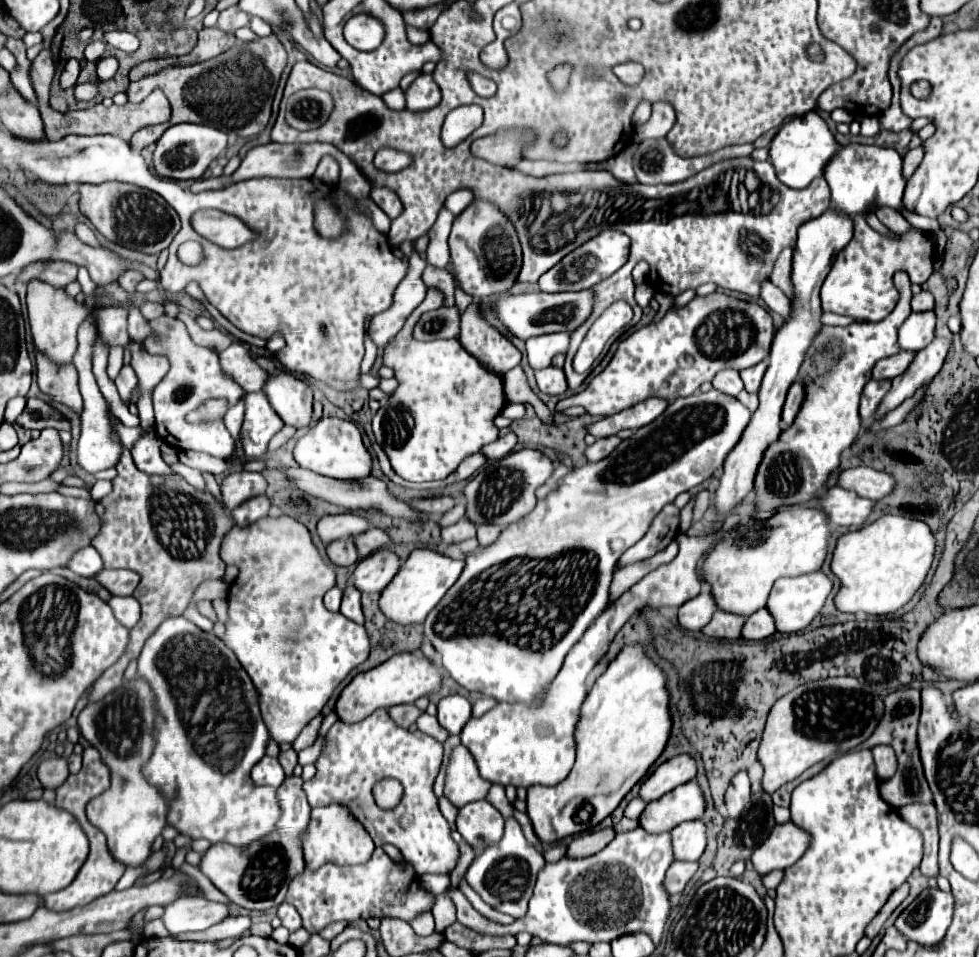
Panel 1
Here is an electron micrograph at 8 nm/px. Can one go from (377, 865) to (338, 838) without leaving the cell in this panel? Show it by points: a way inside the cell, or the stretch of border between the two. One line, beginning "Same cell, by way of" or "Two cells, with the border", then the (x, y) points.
Two cells, with the border (306, 868), (316, 870), (316, 868), (322, 867), (325, 863), (334, 863), (340, 866), (362, 865), (371, 859), (376, 847)

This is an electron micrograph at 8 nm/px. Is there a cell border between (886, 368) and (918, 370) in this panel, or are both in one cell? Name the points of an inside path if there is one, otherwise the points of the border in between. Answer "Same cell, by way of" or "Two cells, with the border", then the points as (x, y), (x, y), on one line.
Two cells, with the border (892, 380), (907, 370), (907, 367), (909, 367), (914, 359), (914, 354)

